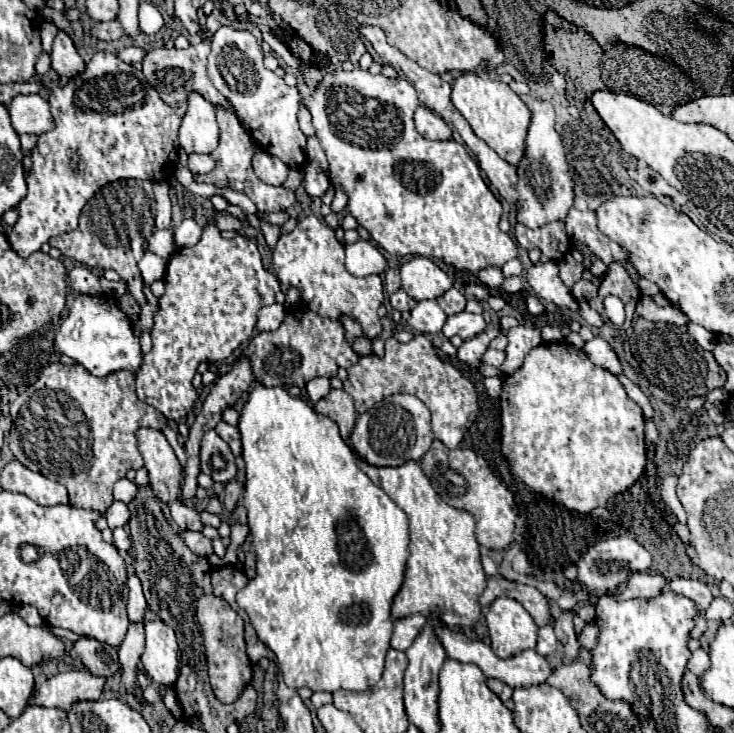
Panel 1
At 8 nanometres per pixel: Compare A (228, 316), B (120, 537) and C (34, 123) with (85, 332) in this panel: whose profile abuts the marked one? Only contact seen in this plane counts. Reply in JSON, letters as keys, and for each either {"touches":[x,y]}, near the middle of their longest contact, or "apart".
{"A":{"touches":[140,364]},"B":"apart","C":"apart"}

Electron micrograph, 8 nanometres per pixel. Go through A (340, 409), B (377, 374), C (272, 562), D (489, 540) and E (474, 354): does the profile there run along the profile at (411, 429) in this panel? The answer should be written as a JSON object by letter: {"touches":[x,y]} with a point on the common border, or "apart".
{"A":{"touches":[353,428]},"B":{"touches":[410,394]},"C":{"touches":[352,449]},"D":{"touches":[427,450]},"E":"apart"}

